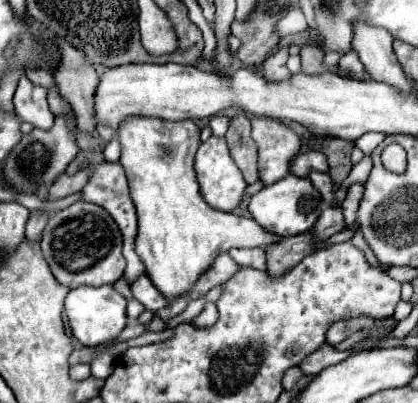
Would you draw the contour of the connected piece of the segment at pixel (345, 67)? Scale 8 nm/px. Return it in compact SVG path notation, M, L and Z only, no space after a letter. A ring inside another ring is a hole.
M356 51L346 53L346 55L340 59L338 67L340 67L342 71L350 71L350 73L354 73L354 77L356 77L356 79L364 79L364 65L360 63L360 59L358 59Z

